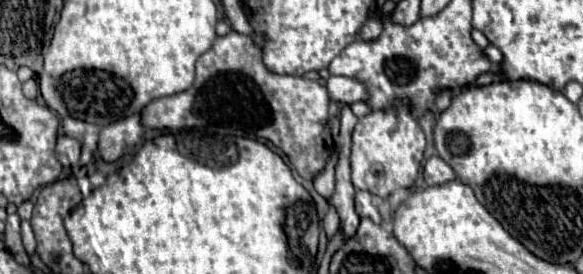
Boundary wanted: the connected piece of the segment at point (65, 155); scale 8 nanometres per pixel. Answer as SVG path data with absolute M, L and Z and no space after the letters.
M60 136L57 139L55 155L63 166L73 166L79 163L79 153L81 153L81 143L67 137Z

